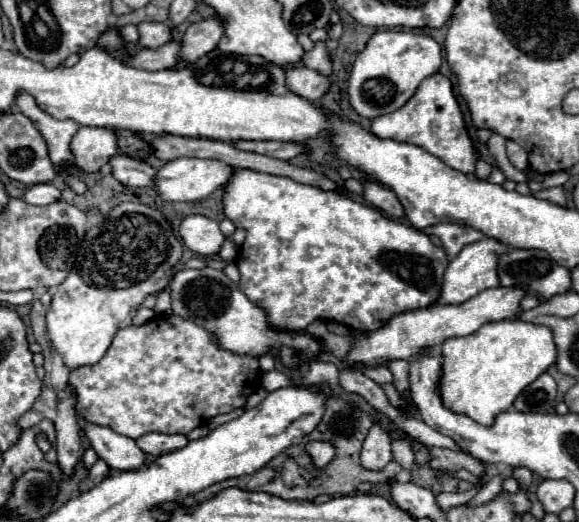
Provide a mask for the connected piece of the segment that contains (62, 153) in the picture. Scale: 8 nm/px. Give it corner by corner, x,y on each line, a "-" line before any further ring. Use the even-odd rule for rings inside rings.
25,94
25,98
17,98
17,110
21,114
25,114
41,132
41,136
47,142
49,148
49,158
55,164
55,168
59,168
65,160
71,158
69,152
69,142
73,138
73,134
77,132
77,122
61,122
57,118
53,118
51,114
45,114
45,110
41,110
37,106
37,102
33,102
33,98
29,98
29,94

